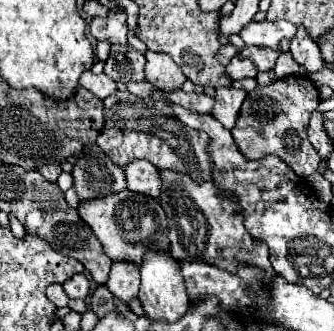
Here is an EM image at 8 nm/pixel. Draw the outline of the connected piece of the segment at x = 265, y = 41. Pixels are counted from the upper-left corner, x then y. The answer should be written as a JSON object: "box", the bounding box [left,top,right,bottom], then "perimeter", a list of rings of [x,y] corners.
{"box":[241,21,297,49],"perimeter":[[[251,21],[243,31],[241,31],[241,39],[245,41],[245,45],[255,45],[255,47],[271,47],[271,49],[279,49],[281,41],[293,41],[293,37],[297,35],[297,27],[289,21],[263,21],[263,23],[255,23]]]}

